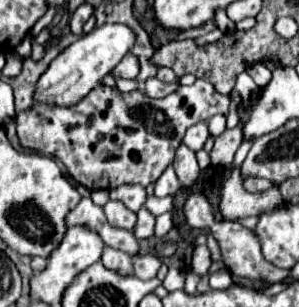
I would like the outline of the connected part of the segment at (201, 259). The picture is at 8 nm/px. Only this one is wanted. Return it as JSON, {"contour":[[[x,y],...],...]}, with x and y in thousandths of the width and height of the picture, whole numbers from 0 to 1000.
{"contour":[[[686,798],[652,805],[652,824],[639,837],[639,883],[659,889],[659,896],[692,896],[699,889],[699,870],[706,870],[699,811]]]}

